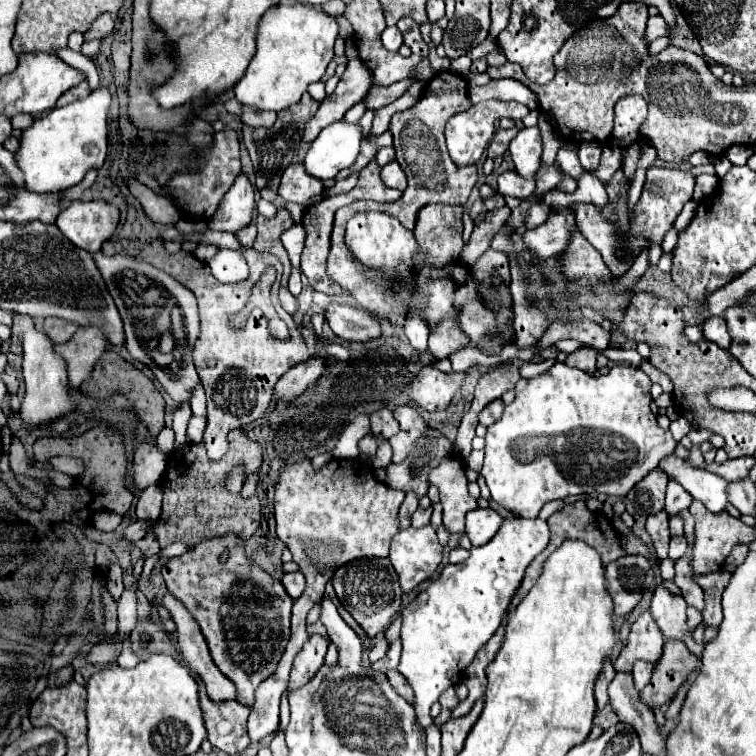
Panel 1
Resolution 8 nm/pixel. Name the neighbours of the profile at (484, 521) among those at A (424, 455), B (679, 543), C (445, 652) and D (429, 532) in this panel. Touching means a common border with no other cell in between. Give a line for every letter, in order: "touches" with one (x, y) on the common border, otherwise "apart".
A: apart
B: apart
C: touches (490, 538)
D: apart

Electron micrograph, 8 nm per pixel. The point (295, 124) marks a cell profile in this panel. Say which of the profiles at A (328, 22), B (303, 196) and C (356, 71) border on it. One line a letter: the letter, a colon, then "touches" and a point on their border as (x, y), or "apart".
A: touches (287, 107)
B: touches (283, 173)
C: touches (308, 120)

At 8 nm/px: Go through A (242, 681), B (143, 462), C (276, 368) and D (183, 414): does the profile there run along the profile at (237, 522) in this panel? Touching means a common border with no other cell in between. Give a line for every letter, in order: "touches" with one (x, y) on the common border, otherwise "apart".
A: touches (222, 535)
B: touches (166, 468)
C: touches (228, 445)
D: touches (180, 447)

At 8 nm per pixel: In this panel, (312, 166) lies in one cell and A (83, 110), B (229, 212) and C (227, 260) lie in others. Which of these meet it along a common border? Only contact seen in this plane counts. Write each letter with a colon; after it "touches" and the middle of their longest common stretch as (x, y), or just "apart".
A: apart
B: apart
C: apart

